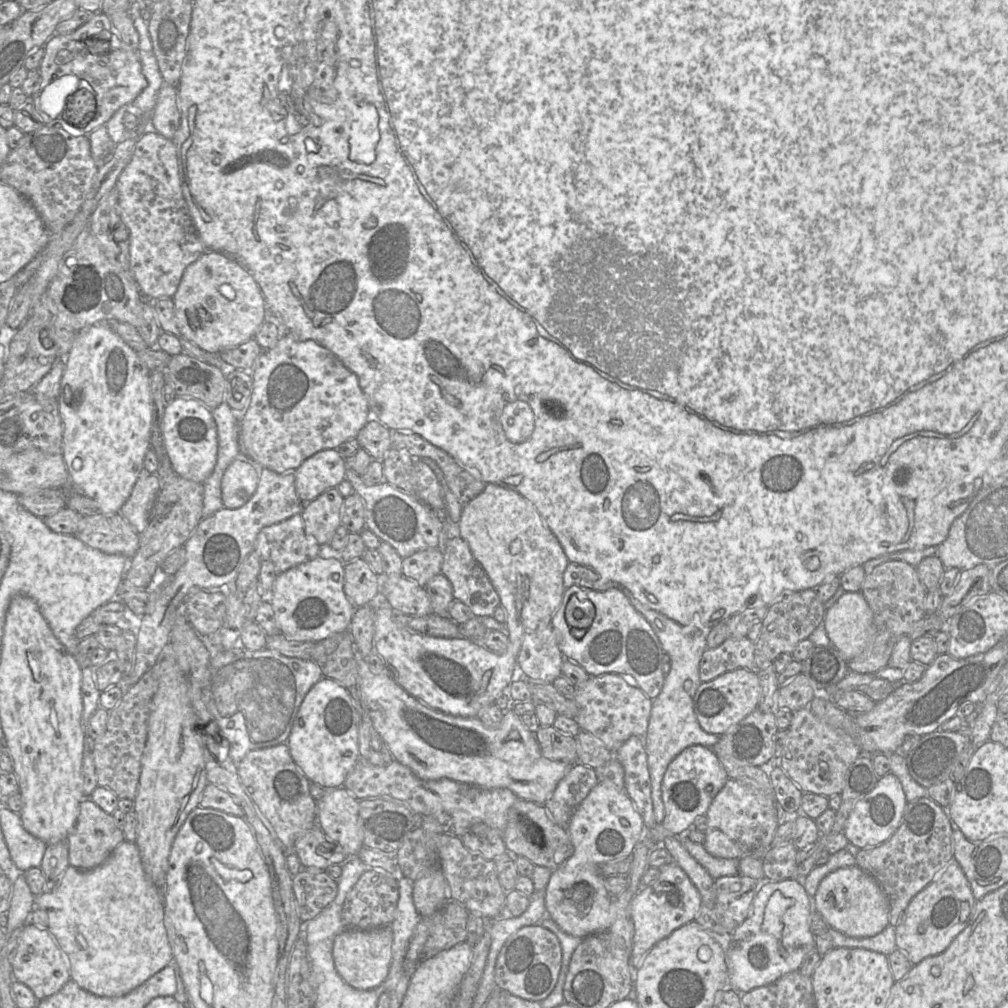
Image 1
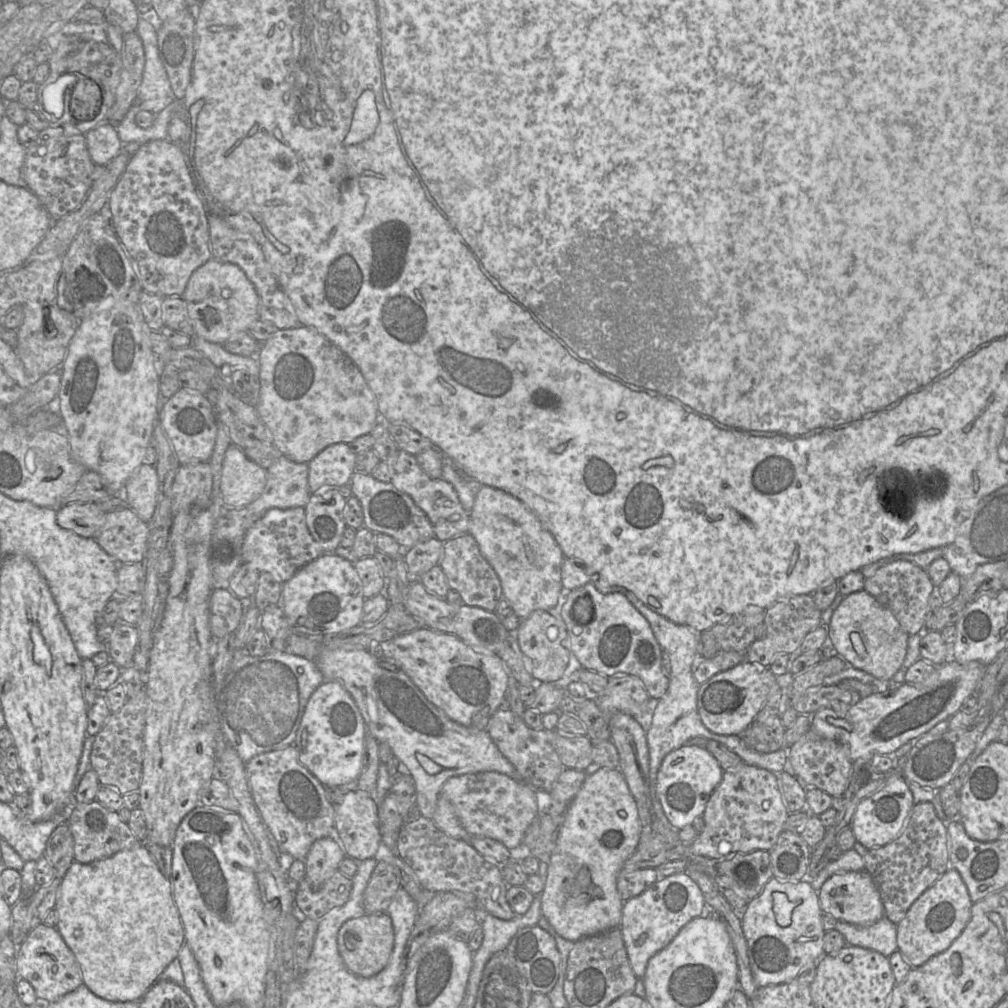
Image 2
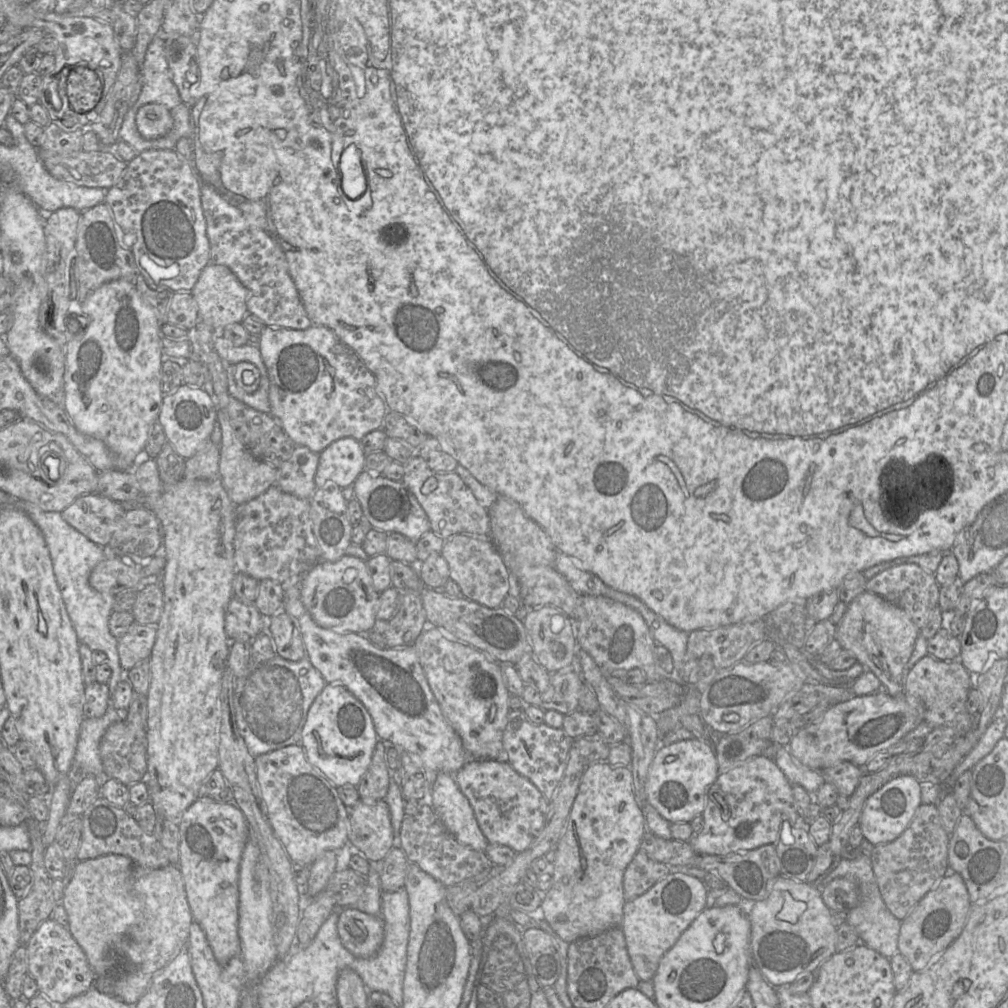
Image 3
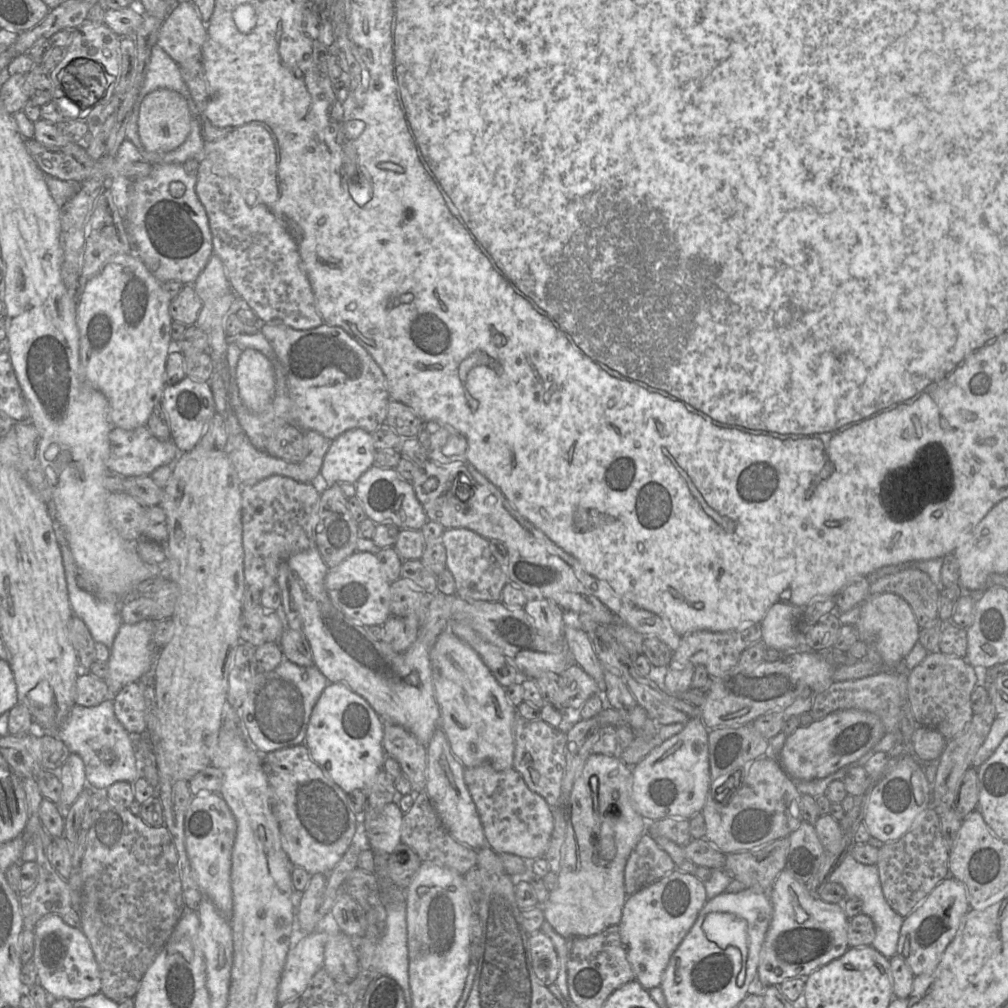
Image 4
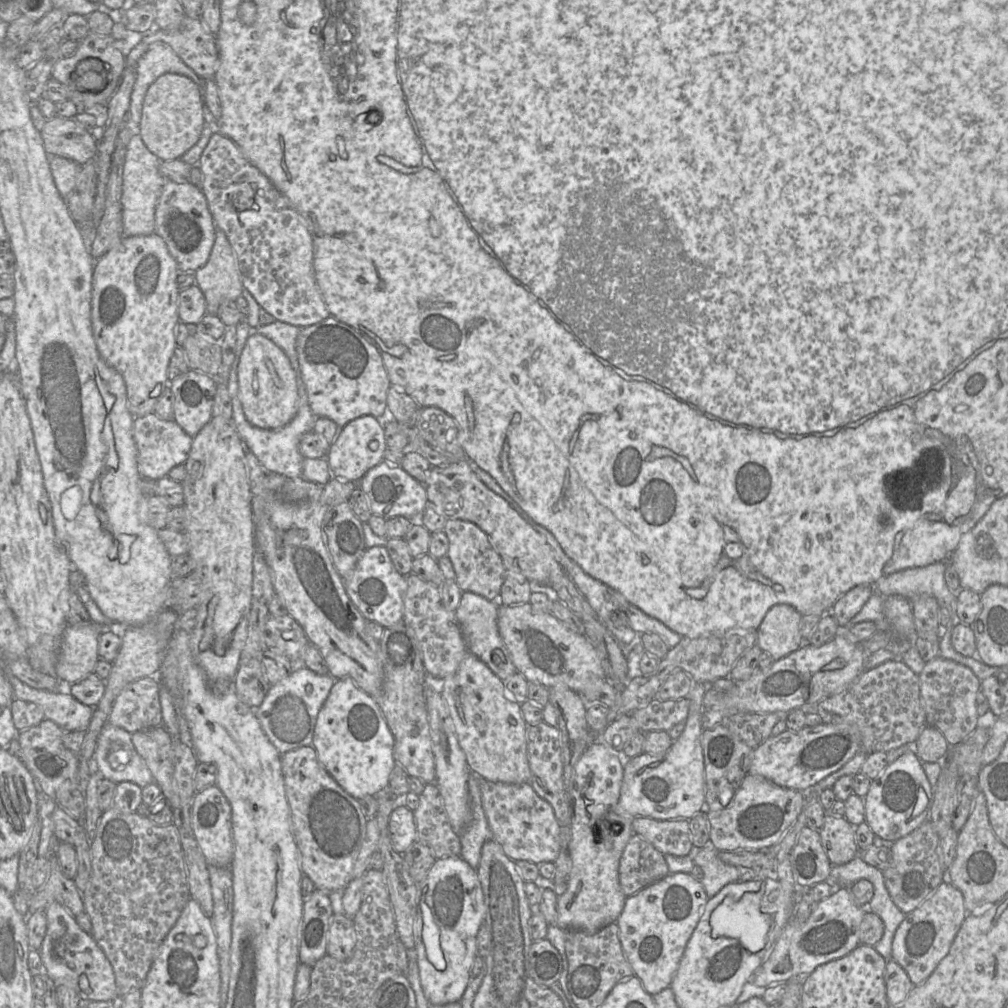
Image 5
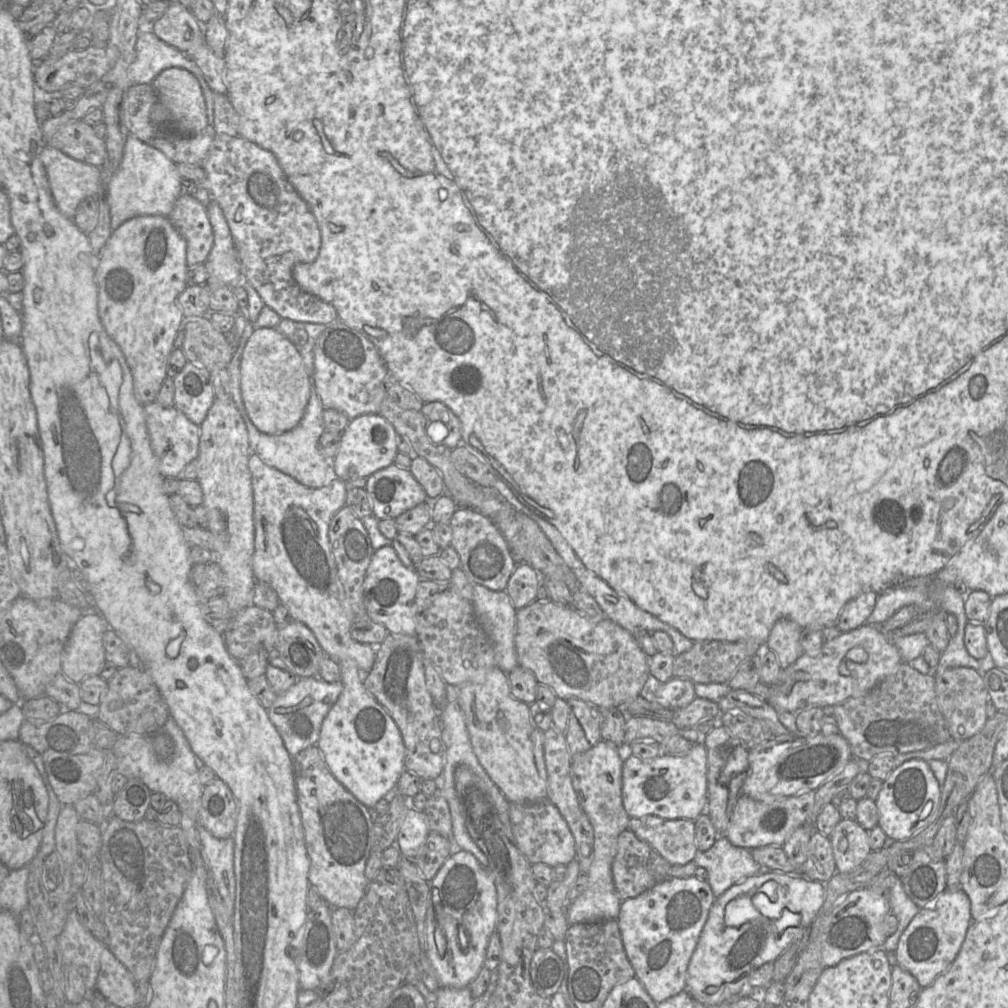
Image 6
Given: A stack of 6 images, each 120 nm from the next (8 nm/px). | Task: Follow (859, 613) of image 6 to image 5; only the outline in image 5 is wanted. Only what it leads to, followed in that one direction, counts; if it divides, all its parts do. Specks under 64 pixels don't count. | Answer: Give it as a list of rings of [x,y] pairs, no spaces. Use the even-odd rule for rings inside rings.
[[[858,585],[841,595],[834,603],[830,613],[840,627],[847,627],[873,593],[873,585]]]

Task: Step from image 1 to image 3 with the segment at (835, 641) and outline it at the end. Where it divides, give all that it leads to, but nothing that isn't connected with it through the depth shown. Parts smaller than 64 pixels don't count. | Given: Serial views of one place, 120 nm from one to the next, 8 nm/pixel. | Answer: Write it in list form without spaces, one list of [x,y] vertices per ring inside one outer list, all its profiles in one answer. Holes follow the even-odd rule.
[[[864,591],[848,604],[842,620],[837,624],[835,639],[843,649],[855,655],[864,670],[870,670],[879,679],[883,690],[896,697],[904,695],[902,673],[913,653],[918,635],[920,630],[905,610],[878,594]]]

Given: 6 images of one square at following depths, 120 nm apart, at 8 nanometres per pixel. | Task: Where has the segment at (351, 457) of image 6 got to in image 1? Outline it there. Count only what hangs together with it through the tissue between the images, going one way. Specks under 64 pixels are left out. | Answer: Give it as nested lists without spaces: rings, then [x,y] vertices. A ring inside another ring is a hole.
[[[326,449],[307,458],[294,471],[298,497],[307,503],[330,488],[336,488],[344,479],[346,460],[336,449]]]

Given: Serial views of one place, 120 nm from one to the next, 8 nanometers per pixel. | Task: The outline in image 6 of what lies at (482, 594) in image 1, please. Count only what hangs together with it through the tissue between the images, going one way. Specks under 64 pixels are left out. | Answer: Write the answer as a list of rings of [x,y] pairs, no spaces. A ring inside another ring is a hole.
[[[458,507],[453,514],[451,544],[460,557],[460,569],[474,584],[480,584],[493,591],[505,591],[516,567],[508,543],[496,525],[479,512]]]

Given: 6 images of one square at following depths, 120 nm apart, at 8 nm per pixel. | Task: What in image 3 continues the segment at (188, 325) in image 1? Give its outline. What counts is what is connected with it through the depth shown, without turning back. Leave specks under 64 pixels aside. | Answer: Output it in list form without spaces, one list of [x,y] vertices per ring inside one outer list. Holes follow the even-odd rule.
[[[209,263],[202,270],[191,293],[198,305],[198,322],[203,321],[214,330],[223,330],[232,323],[242,323],[249,314],[246,306],[249,291],[226,266]]]

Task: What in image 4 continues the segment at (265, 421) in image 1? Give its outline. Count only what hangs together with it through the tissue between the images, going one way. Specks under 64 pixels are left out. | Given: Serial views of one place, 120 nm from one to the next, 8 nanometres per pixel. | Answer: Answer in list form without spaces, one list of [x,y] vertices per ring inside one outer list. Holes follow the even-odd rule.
[[[323,323],[319,327],[313,329],[297,330],[286,325],[265,324],[260,331],[274,350],[284,369],[289,397],[293,404],[293,420],[301,429],[303,429],[304,431],[317,431],[329,440],[333,440],[343,432],[353,428],[360,428],[369,433],[373,433],[384,422],[386,422],[386,417],[388,414],[388,404],[390,401],[390,393],[388,390],[386,376],[381,367],[370,355],[370,353],[343,328]]]

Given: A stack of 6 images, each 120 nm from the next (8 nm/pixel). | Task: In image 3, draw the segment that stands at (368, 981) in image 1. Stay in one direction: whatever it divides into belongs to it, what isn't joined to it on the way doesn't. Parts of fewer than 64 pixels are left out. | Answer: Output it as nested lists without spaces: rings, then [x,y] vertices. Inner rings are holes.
[[[351,907],[341,909],[337,931],[343,946],[358,958],[374,956],[384,940],[382,917],[368,915]]]

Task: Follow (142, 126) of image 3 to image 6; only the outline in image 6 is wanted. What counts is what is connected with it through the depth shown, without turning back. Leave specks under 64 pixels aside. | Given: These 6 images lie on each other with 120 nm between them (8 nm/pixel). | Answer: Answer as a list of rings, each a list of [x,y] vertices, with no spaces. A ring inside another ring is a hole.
[[[172,67],[162,71],[152,82],[158,102],[150,112],[150,119],[156,124],[175,124],[182,134],[195,136],[208,127],[206,105],[201,86],[195,76],[183,68]]]

